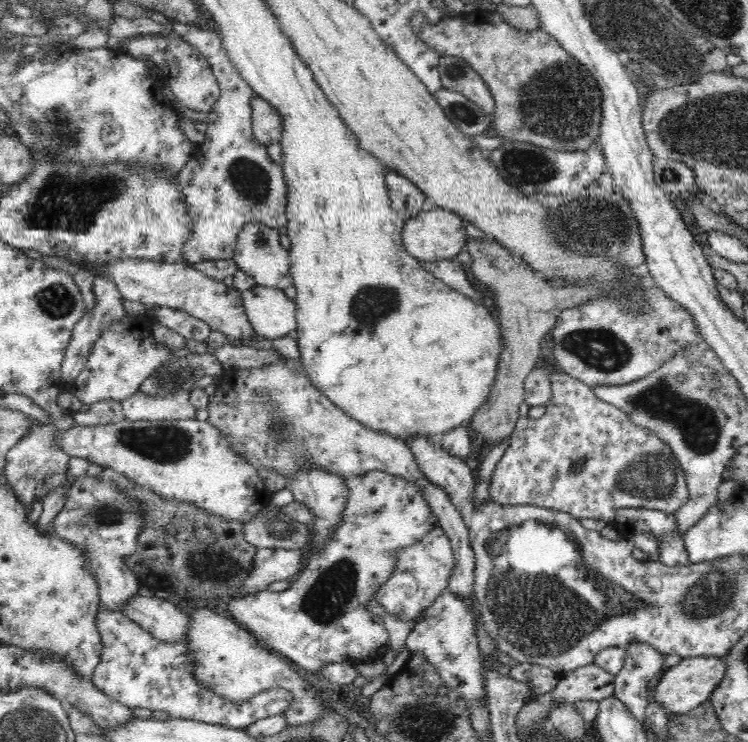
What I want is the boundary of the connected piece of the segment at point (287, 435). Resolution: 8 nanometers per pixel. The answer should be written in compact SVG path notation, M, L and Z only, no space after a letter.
M282 357L261 367L225 369L221 379L216 382L214 394L210 396L207 422L216 427L220 431L220 435L224 435L228 439L228 443L232 445L231 448L237 454L240 454L240 457L246 463L252 465L256 470L266 467L280 474L287 480L286 486L289 486L289 482L292 481L291 477L294 477L303 467L306 467L308 471L311 469L328 471L328 473L336 474L342 479L366 475L368 472L378 470L416 483L420 487L428 507L438 517L439 527L446 532L448 539L451 541L455 554L455 565L448 581L447 591L456 596L463 596L465 600L471 602L471 606L473 606L472 614L475 618L475 635L478 637L478 648L483 664L486 664L490 660L490 656L494 654L496 645L494 645L495 641L486 631L477 597L474 597L475 554L472 545L470 545L468 527L466 527L459 510L450 502L449 494L446 494L441 486L428 481L426 476L419 470L409 444L396 439L392 435L364 427L354 418L348 417L344 411L337 408L330 399L320 393L320 390L310 382L307 373L300 366L301 361Z

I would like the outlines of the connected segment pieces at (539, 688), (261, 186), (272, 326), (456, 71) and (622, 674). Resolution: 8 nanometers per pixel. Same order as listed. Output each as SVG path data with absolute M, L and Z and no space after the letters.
M516 663L511 666L510 676L519 683L528 685L534 696L550 692L560 680L554 670L530 663Z
M171 21L165 31L187 42L207 58L221 90L207 117L205 139L192 152L192 159L176 174L193 224L192 234L184 242L181 256L188 264L232 259L238 235L248 221L284 231L288 222L288 185L282 166L272 160L267 146L261 145L254 137L251 102L257 94L236 71L218 30L204 30L193 24Z
M254 285L241 297L248 320L259 335L274 340L297 330L295 299L286 297L283 290Z
M441 57L439 72L443 88L460 91L468 100L480 105L491 117L495 100L484 79L464 61L457 57Z
M632 641L625 648L623 666L615 678L614 696L643 724L649 702L648 684L663 670L664 654L646 643Z

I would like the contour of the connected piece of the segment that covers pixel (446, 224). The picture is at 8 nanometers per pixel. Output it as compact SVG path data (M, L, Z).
M450 210L420 211L408 217L402 233L404 248L420 262L434 262L440 259L455 258L465 248L469 235L463 225L463 219Z

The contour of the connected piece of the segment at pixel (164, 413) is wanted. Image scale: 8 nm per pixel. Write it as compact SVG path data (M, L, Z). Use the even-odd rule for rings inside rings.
M176 390L175 394L146 395L136 391L121 403L125 420L172 421L195 418L196 408L190 403L191 390Z

